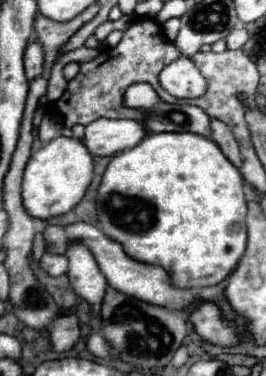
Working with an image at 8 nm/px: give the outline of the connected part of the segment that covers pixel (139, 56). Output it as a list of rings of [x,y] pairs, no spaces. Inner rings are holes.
[[[149,17],[135,19],[131,27],[123,33],[123,39],[115,47],[105,47],[95,59],[87,63],[79,63],[79,73],[73,81],[69,81],[65,93],[53,103],[53,109],[63,121],[63,127],[73,127],[77,123],[89,125],[95,119],[109,117],[109,119],[135,119],[143,121],[145,113],[139,109],[131,109],[123,105],[123,93],[133,83],[149,83],[161,101],[170,104],[178,104],[179,99],[171,97],[161,85],[159,85],[159,73],[165,65],[169,65],[173,59],[177,59],[181,53],[177,51],[177,45],[169,39],[165,39],[161,25],[155,23]]]

